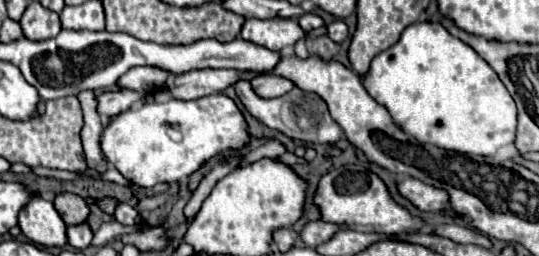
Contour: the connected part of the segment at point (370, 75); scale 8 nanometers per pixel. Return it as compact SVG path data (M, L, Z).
M410 24L402 38L374 56L362 78L366 92L382 104L402 132L458 154L494 156L516 138L516 104L498 74L442 24Z

